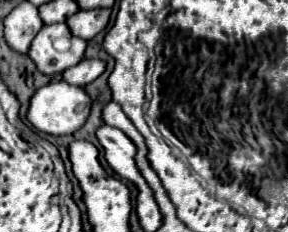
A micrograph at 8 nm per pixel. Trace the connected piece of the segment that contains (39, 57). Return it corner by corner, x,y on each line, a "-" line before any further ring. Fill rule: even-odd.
65,22
45,24
41,28
41,32
35,36
31,50
27,54
37,64
39,72
55,74
55,72
65,72
69,66
75,66
77,62
81,62
83,54
85,54
85,46
87,46
87,42
83,38
73,36
-
55,38
69,38
71,48
67,52
57,52
53,48

